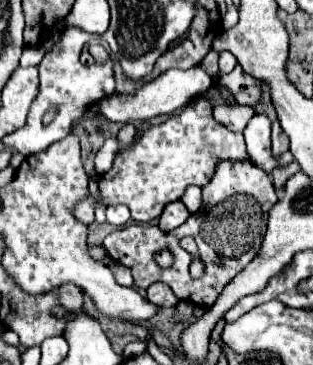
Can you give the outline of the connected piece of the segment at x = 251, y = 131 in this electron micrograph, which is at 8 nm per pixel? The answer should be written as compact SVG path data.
M257 112L251 122L243 130L245 142L247 142L247 152L251 156L251 162L261 166L265 172L271 172L277 166L285 166L291 160L287 156L281 156L279 160L273 160L271 156L271 120L267 114Z

